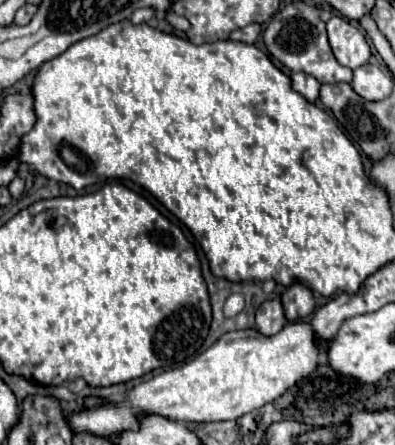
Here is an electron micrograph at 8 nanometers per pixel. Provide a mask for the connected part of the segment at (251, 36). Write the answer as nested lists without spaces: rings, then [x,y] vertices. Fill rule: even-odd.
[[[252,22],[252,24],[248,24],[246,28],[238,28],[238,30],[234,30],[234,32],[230,34],[230,40],[250,42],[250,44],[254,44],[256,38],[258,38],[258,34],[260,34],[260,30],[262,30],[262,26],[256,24],[256,22]]]

